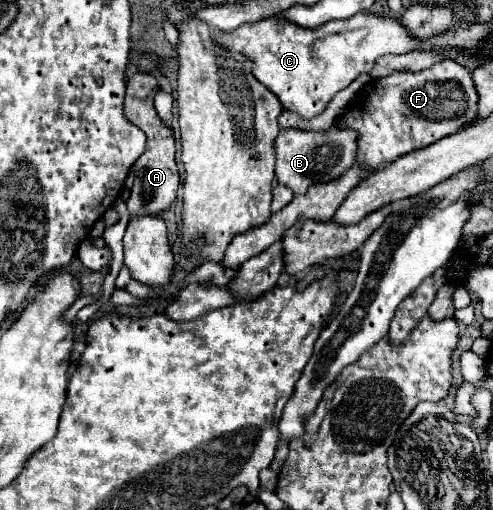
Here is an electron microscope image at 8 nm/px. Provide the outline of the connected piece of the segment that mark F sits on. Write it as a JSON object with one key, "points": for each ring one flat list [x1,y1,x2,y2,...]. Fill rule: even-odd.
{"points":[[444,60,422,72,392,72,386,78,372,80,350,100,348,110,338,118,338,126,358,132,356,164,374,172,398,156,458,132,476,118,476,100,470,72,452,60]]}

